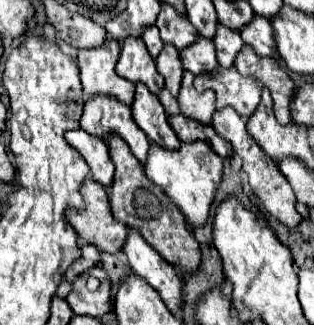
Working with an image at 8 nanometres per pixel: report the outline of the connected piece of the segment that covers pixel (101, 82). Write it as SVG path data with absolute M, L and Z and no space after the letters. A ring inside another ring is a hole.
M107 39L103 47L81 49L79 51L79 69L83 91L89 97L111 95L131 107L135 85L117 75L115 63L119 59L119 43Z

